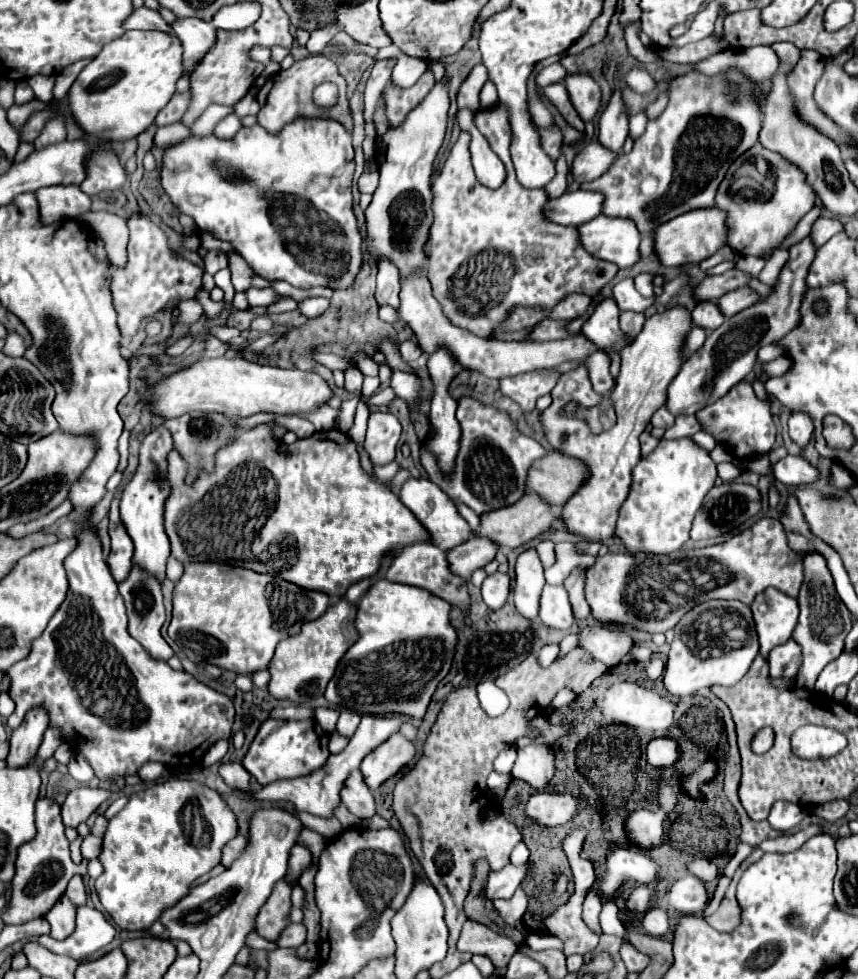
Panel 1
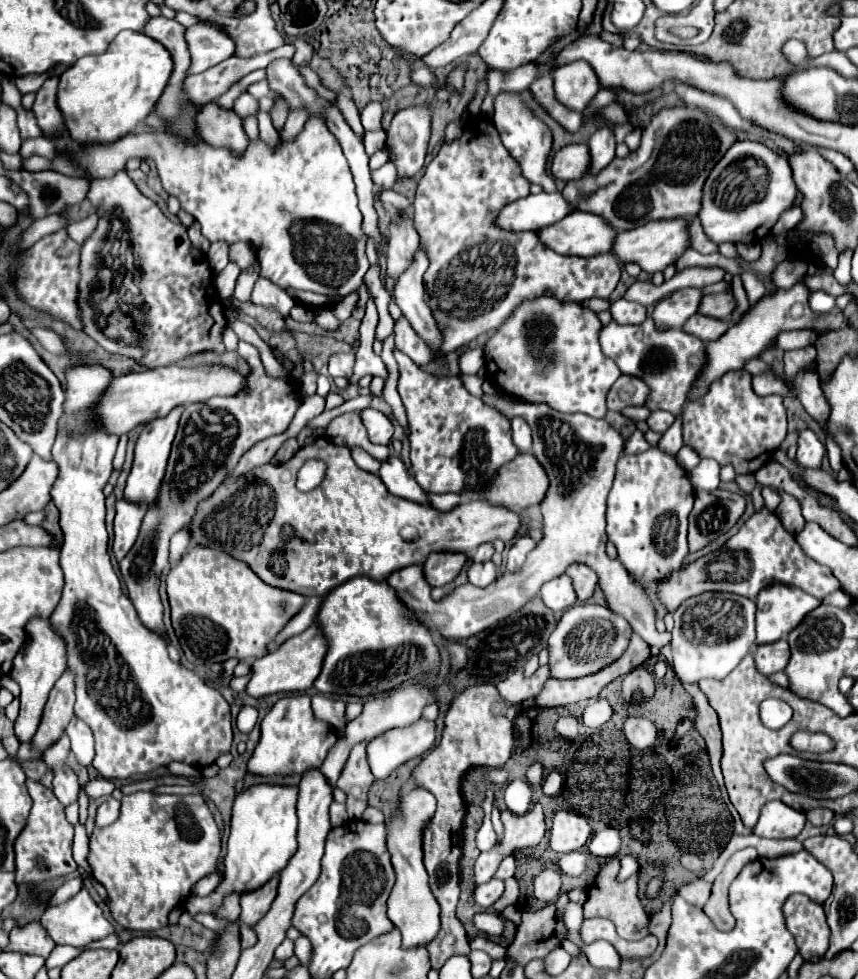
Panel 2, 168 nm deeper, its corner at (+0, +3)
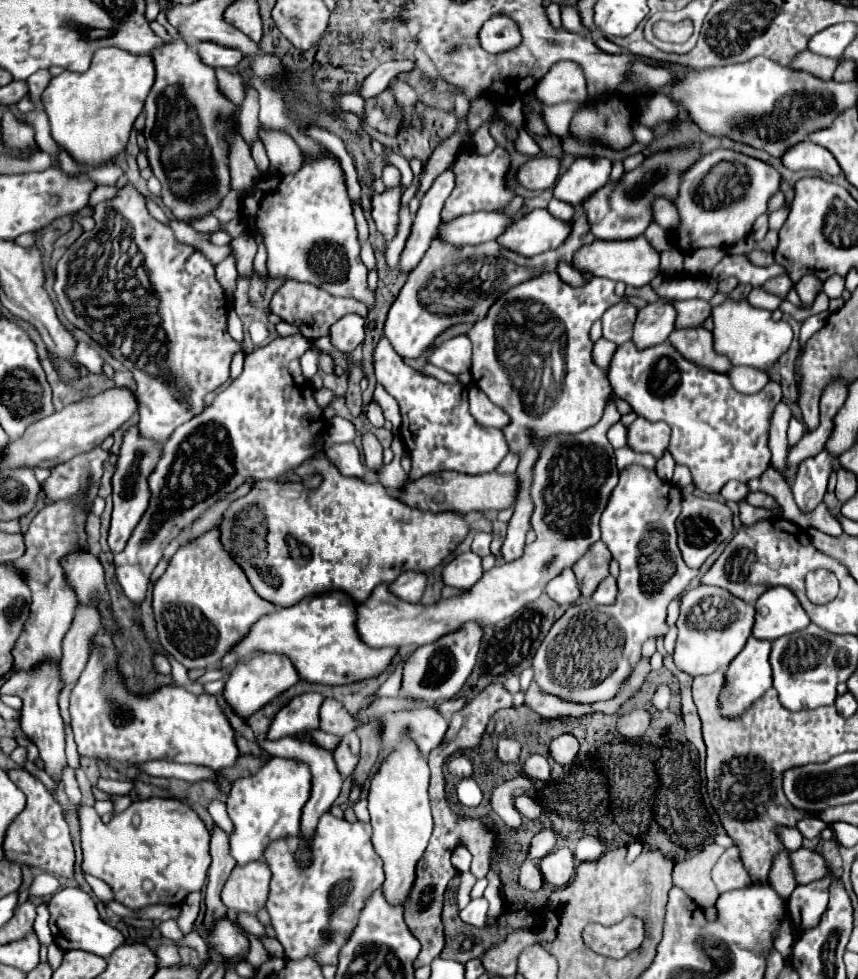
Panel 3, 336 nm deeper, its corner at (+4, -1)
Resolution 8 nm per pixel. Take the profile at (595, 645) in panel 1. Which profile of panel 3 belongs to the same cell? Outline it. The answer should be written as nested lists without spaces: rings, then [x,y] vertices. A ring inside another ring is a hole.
[[[628,466],[620,470],[620,480],[610,494],[610,500],[602,512],[600,518],[600,530],[602,530],[602,542],[612,552],[612,558],[620,564],[620,576],[618,576],[618,600],[612,606],[596,606],[590,604],[590,608],[578,608],[578,614],[574,616],[572,606],[568,612],[564,612],[562,618],[558,618],[544,638],[542,646],[538,648],[532,668],[534,668],[534,682],[550,694],[556,694],[566,700],[574,702],[596,702],[596,700],[608,700],[616,696],[624,680],[630,676],[634,664],[640,660],[642,644],[650,636],[664,636],[666,626],[666,608],[670,600],[680,596],[684,588],[690,584],[690,580],[698,574],[698,570],[692,570],[684,564],[680,548],[676,544],[676,518],[682,510],[682,492],[672,482],[660,480],[654,470],[642,468],[642,466]]]

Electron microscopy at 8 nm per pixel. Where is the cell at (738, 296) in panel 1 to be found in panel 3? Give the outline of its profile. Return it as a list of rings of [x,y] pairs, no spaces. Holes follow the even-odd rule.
[[[676,300],[674,308],[678,310],[676,328],[700,326],[712,316],[712,306],[706,300]]]

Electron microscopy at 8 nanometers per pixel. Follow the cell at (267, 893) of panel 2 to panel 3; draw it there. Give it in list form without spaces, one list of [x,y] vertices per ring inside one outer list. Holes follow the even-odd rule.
[[[266,862],[236,866],[222,890],[222,902],[234,912],[258,914],[270,894],[270,868]]]

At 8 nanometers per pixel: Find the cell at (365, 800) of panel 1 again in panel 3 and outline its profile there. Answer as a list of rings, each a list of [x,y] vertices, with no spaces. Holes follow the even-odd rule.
[[[346,734],[340,740],[340,746],[334,752],[334,762],[338,766],[338,772],[344,778],[350,778],[360,762],[360,738],[358,734]]]

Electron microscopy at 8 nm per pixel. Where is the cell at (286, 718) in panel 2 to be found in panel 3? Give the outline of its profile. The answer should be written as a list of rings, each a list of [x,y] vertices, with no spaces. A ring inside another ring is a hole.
[[[306,692],[306,694],[294,696],[274,716],[266,738],[268,740],[280,740],[286,736],[294,736],[298,740],[314,742],[314,738],[308,736],[308,732],[320,730],[318,728],[318,724],[320,724],[318,710],[320,710],[322,700],[324,700],[324,696],[320,696],[316,692]]]

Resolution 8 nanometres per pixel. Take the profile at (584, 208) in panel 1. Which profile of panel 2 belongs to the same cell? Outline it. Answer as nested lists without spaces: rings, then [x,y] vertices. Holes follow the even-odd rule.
[[[540,192],[536,196],[530,194],[522,200],[514,200],[506,204],[498,212],[494,224],[510,232],[536,230],[536,228],[544,228],[546,224],[554,224],[556,220],[566,216],[566,212],[572,212],[572,210],[560,192],[556,194]]]

